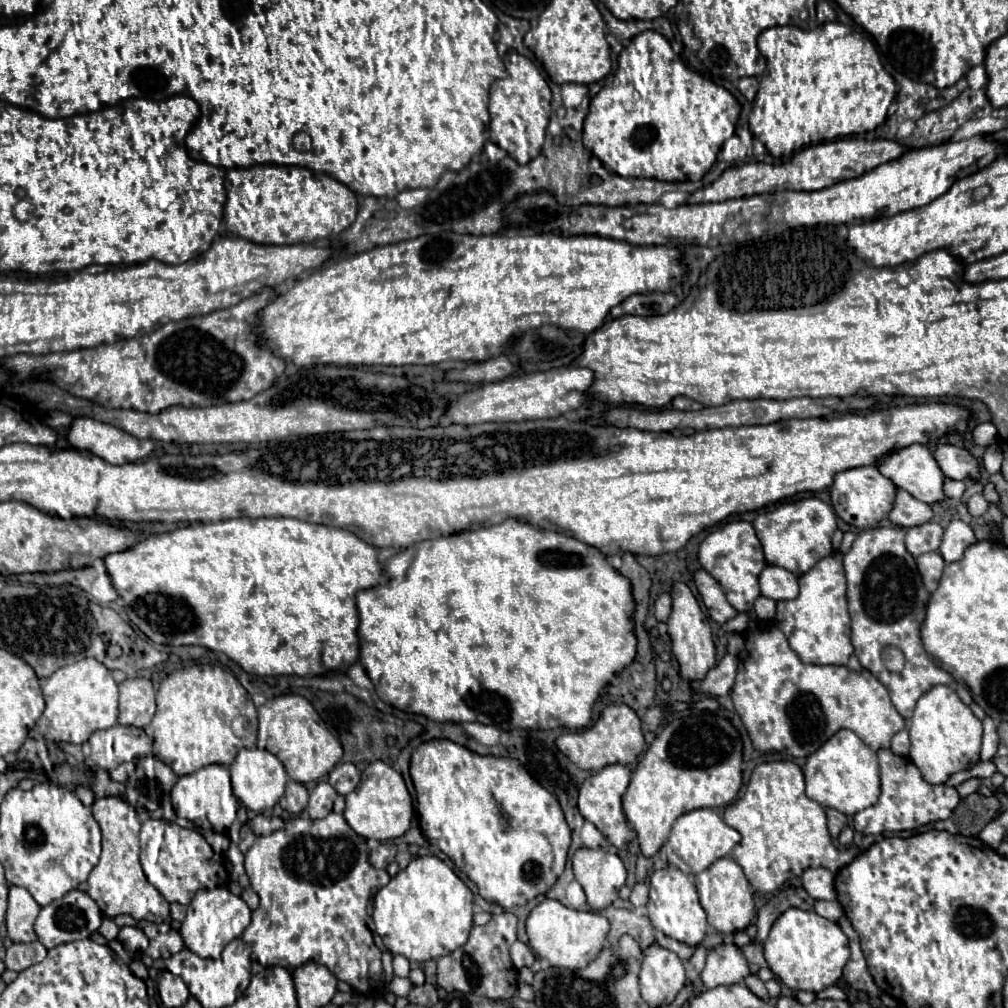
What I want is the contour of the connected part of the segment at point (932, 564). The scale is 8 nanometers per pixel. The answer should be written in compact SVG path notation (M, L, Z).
M937 551L925 553L921 557L917 557L917 565L919 565L919 573L923 577L923 583L927 587L929 593L933 593L941 581L943 569L945 569L945 561Z

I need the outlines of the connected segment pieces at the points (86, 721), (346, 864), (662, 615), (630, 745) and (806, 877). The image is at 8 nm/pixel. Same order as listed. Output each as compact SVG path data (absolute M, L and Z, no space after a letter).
M81 659L73 665L59 667L43 683L45 711L38 719L39 729L47 741L85 743L91 733L117 723L117 683L111 671L97 659Z
M331 813L323 819L301 819L301 817L291 817L291 819L285 819L285 825L283 829L267 835L267 837L257 837L255 839L255 845L245 853L245 869L247 869L247 877L249 877L249 883L253 887L253 891L259 895L259 907L251 913L251 923L249 927L243 931L243 941L251 945L253 949L253 957L257 963L261 963L263 967L285 967L287 971L295 971L297 967L301 967L303 963L319 963L319 965L325 965L331 973L337 975L339 981L347 981L351 987L355 987L359 993L375 993L377 987L379 987L379 977L381 977L381 949L375 945L373 941L373 935L367 927L367 905L369 905L369 899L371 899L371 893L383 885L387 885L387 881L391 879L387 871L379 871L375 867L371 867L369 859L369 847L367 847L367 841L365 837L357 835L345 821L343 815L339 813Z
M667 593L659 595L659 599L655 601L655 617L657 617L657 621L667 623L667 619L671 615L671 603L673 603L671 595L667 595Z
M609 705L605 713L593 727L583 731L569 731L557 737L557 747L563 755L567 755L579 769L585 771L599 771L607 765L631 765L639 759L641 751L645 749L645 739L641 731L641 721L637 713L629 705Z
M817 867L817 869L807 869L801 875L801 885L803 889L813 897L813 899L825 899L831 901L835 899L835 873L831 873L825 867Z

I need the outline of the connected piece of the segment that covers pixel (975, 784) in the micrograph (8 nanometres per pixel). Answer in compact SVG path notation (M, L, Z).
M971 778L961 785L959 785L956 789L961 796L961 798L965 798L965 796L970 795L971 793L977 792L981 786L981 779L979 778Z

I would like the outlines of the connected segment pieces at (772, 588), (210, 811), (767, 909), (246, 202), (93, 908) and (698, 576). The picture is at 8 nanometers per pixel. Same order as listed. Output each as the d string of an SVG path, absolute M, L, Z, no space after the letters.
M767 565L761 571L759 583L761 583L761 595L765 595L765 597L769 597L773 601L795 599L795 595L799 593L797 577L791 571L783 569L783 567Z
M207 765L201 771L179 777L171 791L171 801L177 817L189 819L201 829L211 829L217 833L228 833L231 823L235 821L235 813L239 809L239 801L231 791L231 781L229 781L229 769L223 765Z
M789 885L789 887L781 889L781 891L758 912L758 931L757 937L753 939L753 943L759 943L759 941L763 941L765 937L768 936L773 922L783 911L787 911L787 909L791 909L791 907L809 911L809 909L813 909L813 903L815 903L815 901L813 901L801 887Z
M253 165L247 169L229 169L225 175L225 225L227 229L247 241L265 245L293 245L329 239L345 231L357 217L357 195L337 179L305 167L285 165Z
M75 889L75 891L69 891L65 897L55 899L51 905L41 907L41 913L35 921L35 933L37 933L37 939L47 949L53 949L61 943L87 939L91 933L95 933L99 929L99 925L101 925L101 911L99 911L97 903L87 893L81 893Z
M697 569L693 579L695 579L697 591L701 595L701 601L707 607L709 617L713 621L723 625L723 623L727 623L729 619L733 619L737 615L737 611L727 603L725 593L723 593L723 589L721 589L721 585L715 577L711 577L705 569Z

